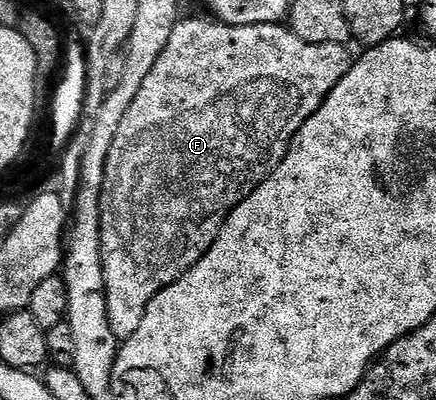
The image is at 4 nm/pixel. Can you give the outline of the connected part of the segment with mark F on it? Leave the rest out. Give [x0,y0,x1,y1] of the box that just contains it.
[100,18,352,341]

